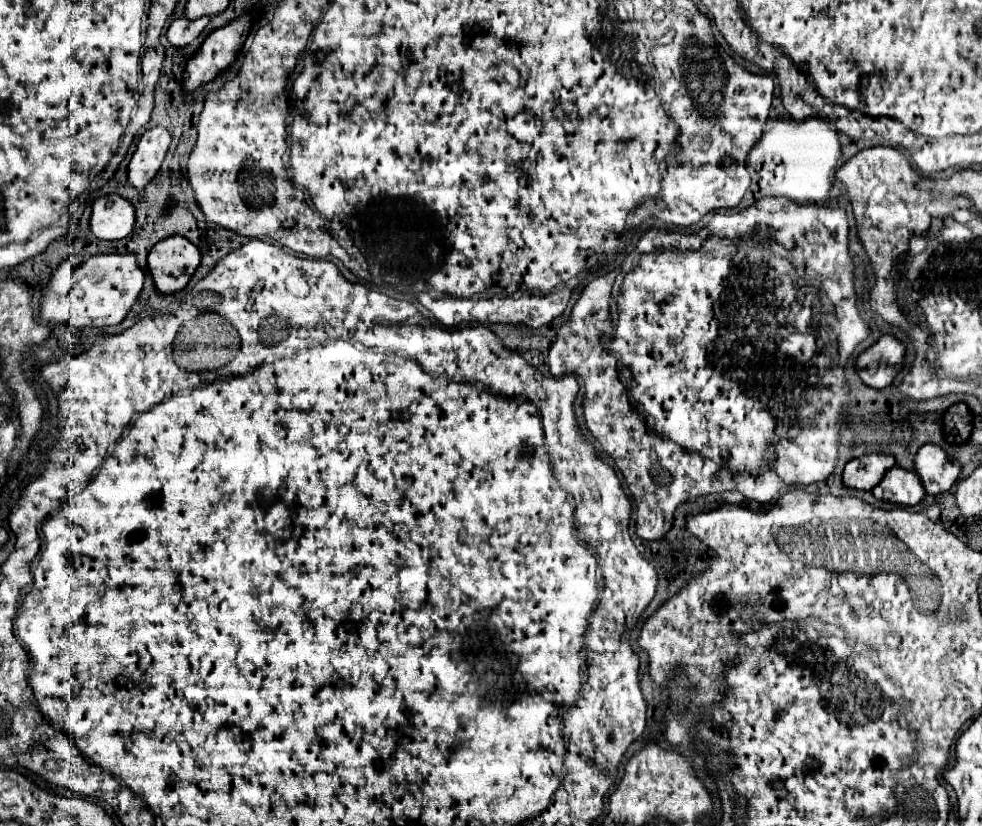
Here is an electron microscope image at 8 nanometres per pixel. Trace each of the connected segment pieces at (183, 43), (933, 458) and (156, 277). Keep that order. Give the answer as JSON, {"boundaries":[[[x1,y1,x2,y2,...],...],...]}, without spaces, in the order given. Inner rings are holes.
{"boundaries":[[[185,17,175,19,171,23,171,27,167,29,167,39,173,47,187,47,201,35,201,31,207,27,207,23,209,23,209,17,201,17,195,21,189,21]],[[923,445,915,455,915,471,923,483,927,495,939,495,949,491,961,475,961,465,951,463,949,457,937,445]],[[171,235,159,241,147,259,155,287,161,295,183,291,201,263,199,249,185,237]]]}

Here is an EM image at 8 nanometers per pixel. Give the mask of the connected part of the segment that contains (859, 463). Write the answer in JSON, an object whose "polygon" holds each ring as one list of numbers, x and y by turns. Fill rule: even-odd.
{"polygon":[[863,455,851,459,843,471,843,485,849,489,871,491,893,465,895,459,891,455]]}

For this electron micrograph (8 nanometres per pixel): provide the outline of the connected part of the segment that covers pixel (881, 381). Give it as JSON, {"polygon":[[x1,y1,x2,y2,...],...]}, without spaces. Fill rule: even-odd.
{"polygon":[[883,335,855,361,861,381,873,389,883,389,891,385,893,377,903,367,903,355,905,347,895,337]]}

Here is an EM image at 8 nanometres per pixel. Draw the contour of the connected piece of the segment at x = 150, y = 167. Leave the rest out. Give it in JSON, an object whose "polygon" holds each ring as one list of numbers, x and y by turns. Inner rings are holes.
{"polygon":[[165,127,147,129,137,143,137,151,127,167,127,177,133,187,145,187,161,169,171,143,171,133]]}

